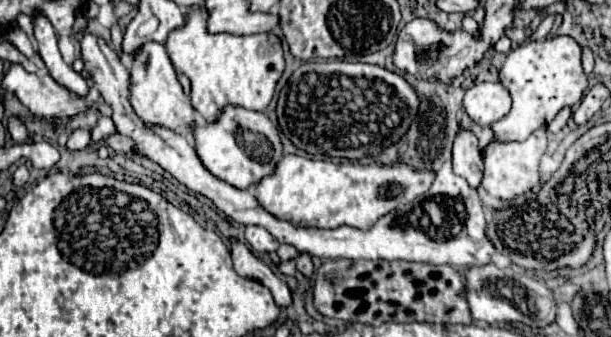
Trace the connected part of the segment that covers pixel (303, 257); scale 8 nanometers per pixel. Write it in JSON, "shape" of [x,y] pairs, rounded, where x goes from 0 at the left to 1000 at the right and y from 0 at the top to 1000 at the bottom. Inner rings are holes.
{"shape":[[[489,754],[489,766],[486,766],[486,801],[489,801],[499,825],[509,825],[516,789],[512,789],[512,772],[509,772],[506,754]]]}

